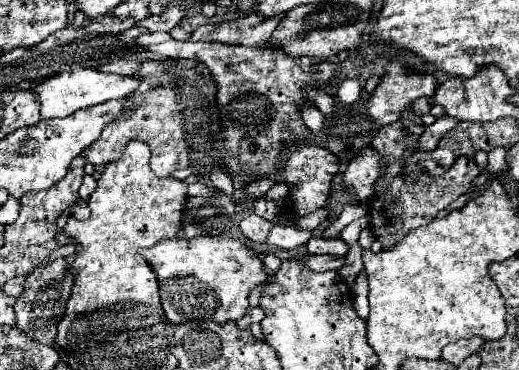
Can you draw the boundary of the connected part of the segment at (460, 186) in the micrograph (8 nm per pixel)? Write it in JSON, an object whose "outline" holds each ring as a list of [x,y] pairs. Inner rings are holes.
{"outline":[[[458,158],[456,164],[452,166],[452,170],[446,172],[446,176],[430,178],[428,174],[422,174],[416,184],[404,186],[404,178],[398,174],[394,178],[394,182],[390,184],[390,188],[384,188],[382,180],[378,180],[374,184],[374,190],[376,190],[376,198],[380,198],[380,200],[370,200],[370,216],[372,216],[372,226],[374,226],[374,238],[382,244],[384,250],[392,248],[410,230],[432,222],[440,210],[444,210],[448,204],[452,204],[458,196],[462,196],[470,188],[472,180],[478,174],[480,174],[480,170],[478,170],[474,160]]]}

